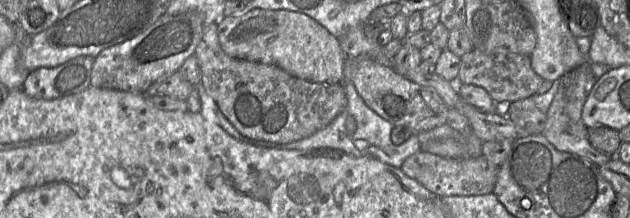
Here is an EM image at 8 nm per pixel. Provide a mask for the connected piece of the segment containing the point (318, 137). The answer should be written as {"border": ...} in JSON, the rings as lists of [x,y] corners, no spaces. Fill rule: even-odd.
{"border":[[[351,81],[345,84],[345,93],[347,96],[347,105],[330,124],[304,139],[282,144],[282,149],[333,149],[356,157],[373,157],[385,164],[398,168],[402,166],[403,162],[409,156],[421,150],[421,145],[417,135],[412,135],[409,139],[399,145],[393,144],[391,141],[391,131],[394,126],[365,104]],[[348,117],[356,119],[358,124],[356,132],[348,130]]]}

